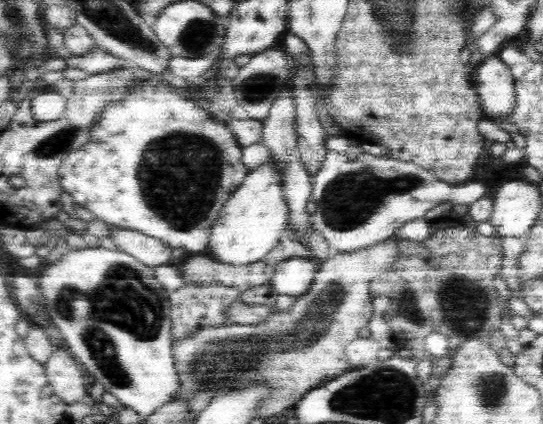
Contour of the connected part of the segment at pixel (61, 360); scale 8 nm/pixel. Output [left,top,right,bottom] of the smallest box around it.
[45,350,88,405]

